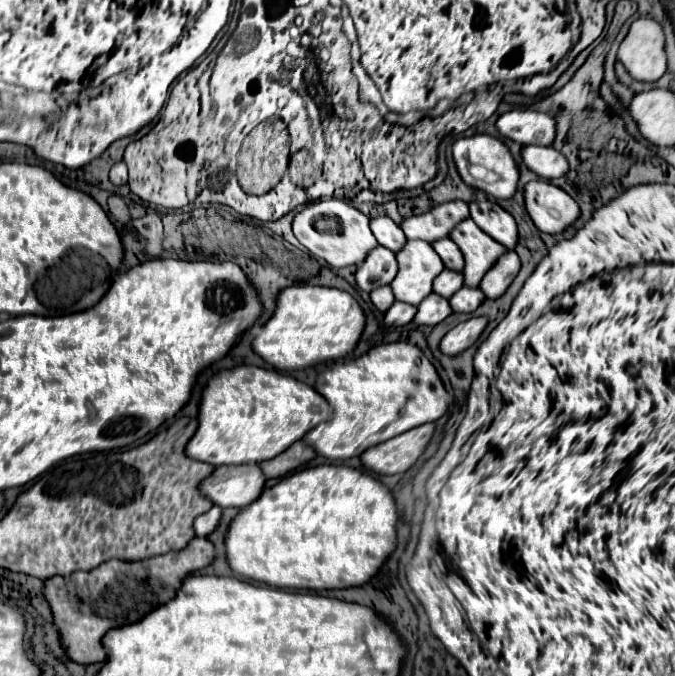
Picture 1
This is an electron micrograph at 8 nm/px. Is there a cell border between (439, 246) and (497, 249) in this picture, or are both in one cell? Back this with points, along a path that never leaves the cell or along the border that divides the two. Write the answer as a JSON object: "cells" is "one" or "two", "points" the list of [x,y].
{"cells":"two","points":[[449,236],[455,242],[455,245],[459,247],[461,253],[463,254],[464,269],[462,272]]}

